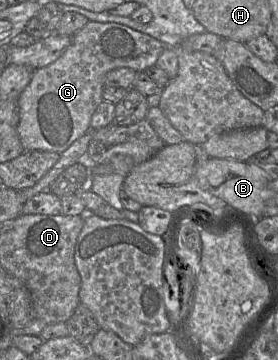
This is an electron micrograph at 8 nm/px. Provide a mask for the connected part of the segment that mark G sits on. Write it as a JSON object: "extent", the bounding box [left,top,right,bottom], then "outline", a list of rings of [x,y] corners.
{"extent":[17,22,166,154],"outline":[[[115,22],[88,23],[72,35],[71,44],[53,63],[33,70],[31,80],[17,98],[19,123],[17,132],[24,150],[42,150],[61,154],[76,139],[90,130],[90,121],[103,101],[105,75],[117,68],[128,67],[142,72],[156,64],[166,46],[156,38]]]}

